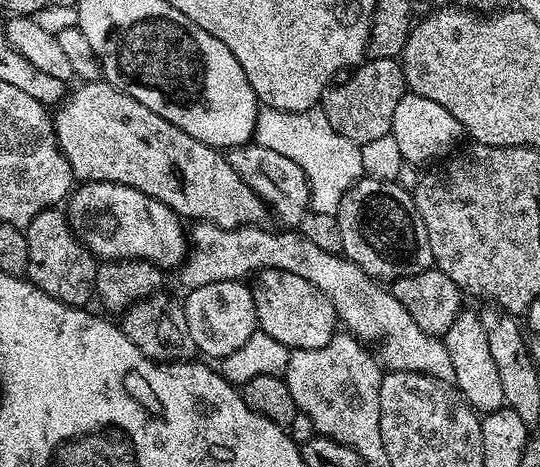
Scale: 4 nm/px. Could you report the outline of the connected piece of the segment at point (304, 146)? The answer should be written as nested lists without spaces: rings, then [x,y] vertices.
[[[258,107],[255,140],[267,150],[275,150],[275,154],[283,154],[283,158],[291,158],[303,168],[309,178],[314,213],[336,216],[345,193],[362,179],[364,168],[360,147],[337,133],[335,126],[327,122],[324,111],[288,112]]]

